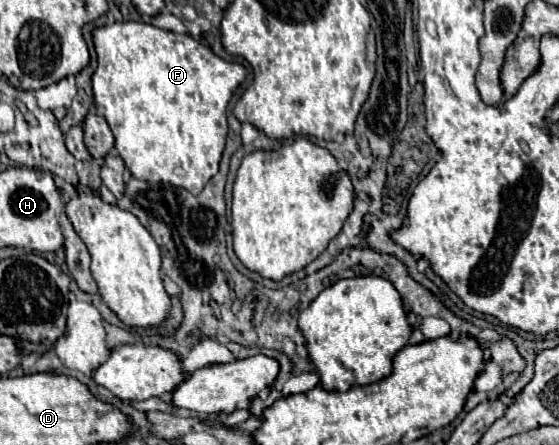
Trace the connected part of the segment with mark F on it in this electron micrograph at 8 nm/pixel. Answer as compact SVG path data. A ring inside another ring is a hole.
M116 22L96 28L92 40L98 54L98 68L92 76L96 110L106 118L126 168L138 180L168 182L200 194L204 184L218 172L228 134L226 108L234 90L246 78L246 68L222 60L190 34L174 34L144 22Z

